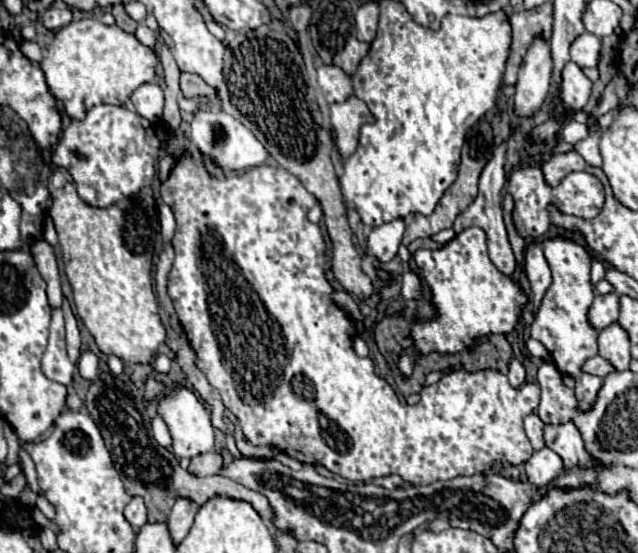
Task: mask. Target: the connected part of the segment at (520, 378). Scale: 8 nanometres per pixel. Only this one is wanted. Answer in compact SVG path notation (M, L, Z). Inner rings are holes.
M513 359L511 361L511 365L509 365L509 383L513 385L513 387L521 387L523 383L525 383L525 369L523 369L523 365L517 361L517 359Z

